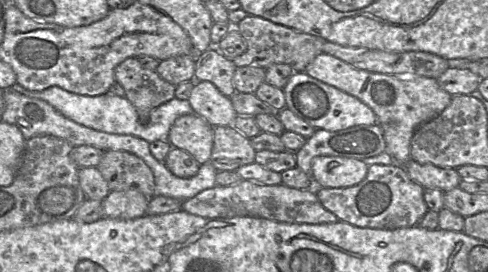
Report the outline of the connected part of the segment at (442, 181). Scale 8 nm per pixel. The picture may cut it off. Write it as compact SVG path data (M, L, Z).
M413 160L403 165L409 178L424 188L447 192L459 186L461 177L455 168L443 168L433 164L421 164Z

